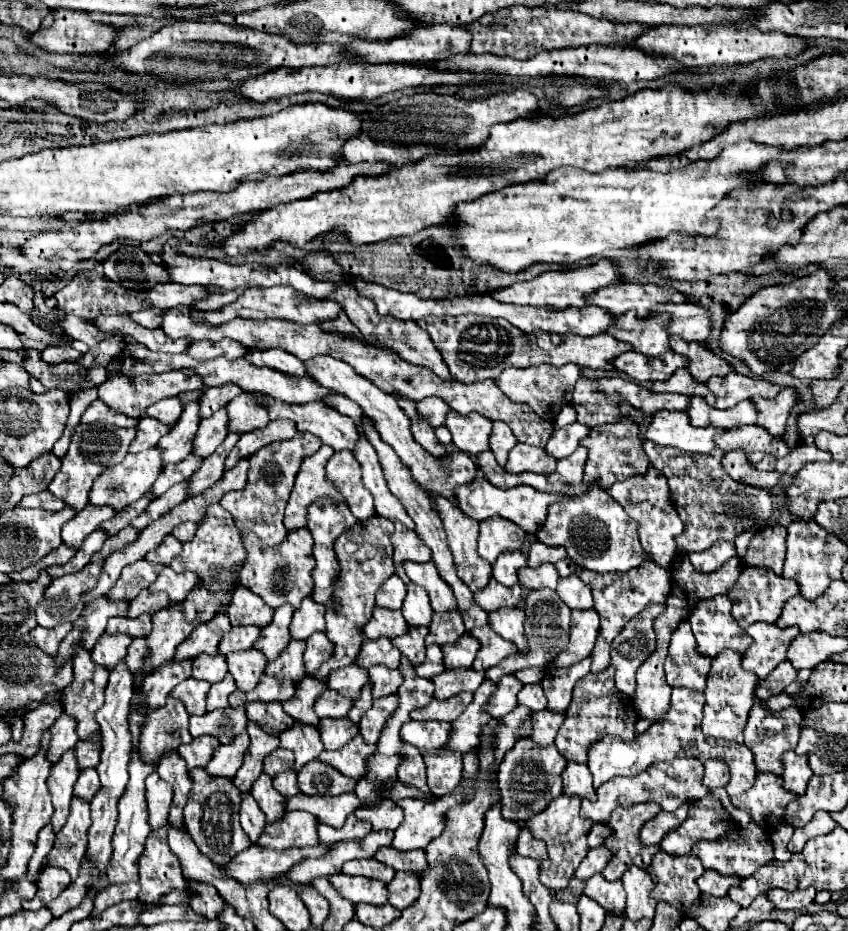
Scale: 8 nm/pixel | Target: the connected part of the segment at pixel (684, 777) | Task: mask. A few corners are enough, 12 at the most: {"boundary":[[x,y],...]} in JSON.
{"boundary":[[698,758],[660,762],[615,777],[582,800],[582,814],[606,824],[616,806],[658,802],[676,810],[710,790]]}

